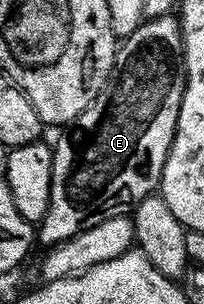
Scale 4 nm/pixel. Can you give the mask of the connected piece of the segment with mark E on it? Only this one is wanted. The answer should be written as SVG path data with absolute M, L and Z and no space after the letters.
M175 16L149 17L140 22L139 27L126 38L119 42L116 51L116 62L112 64L112 76L104 84L104 90L96 96L94 103L79 117L71 122L70 128L61 135L57 141L54 141L52 151L52 182L50 183L50 207L46 211L44 220L38 225L38 241L44 244L44 247L51 247L60 244L60 242L102 223L106 219L123 217L131 214L136 205L142 199L153 196L160 188L160 176L164 170L164 164L168 158L168 148L172 145L172 140L176 134L176 120L178 111L182 103L184 94L184 59L182 56L182 42L180 39L180 23Z

